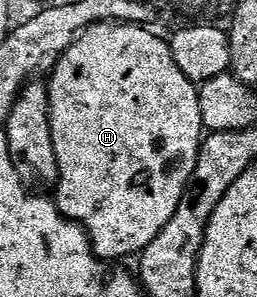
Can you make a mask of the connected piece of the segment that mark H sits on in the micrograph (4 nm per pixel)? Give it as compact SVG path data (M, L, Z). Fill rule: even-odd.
M95 23L87 27L74 40L71 47L58 60L58 64L54 66L48 79L52 145L56 149L56 161L58 162L59 180L56 184L58 209L67 220L85 227L95 256L103 261L122 259L125 255L137 256L152 241L156 241L156 237L166 228L168 221L172 221L180 201L186 195L190 178L193 177L196 169L198 150L202 148L204 138L200 101L198 100L199 88L191 79L184 77L184 73L180 73L180 65L176 65L176 61L172 57L169 42L146 30L150 29L132 23Z

